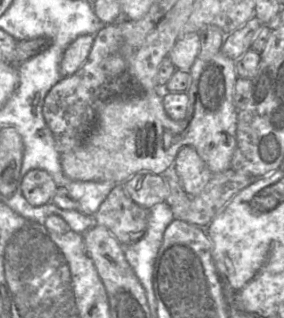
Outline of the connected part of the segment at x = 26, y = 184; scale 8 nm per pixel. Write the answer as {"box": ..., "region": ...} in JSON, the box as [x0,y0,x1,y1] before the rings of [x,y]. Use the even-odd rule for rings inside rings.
{"box":[20,169,58,207],"region":[[[41,169],[27,172],[20,186],[26,201],[35,207],[51,203],[58,188],[52,176]]]}

